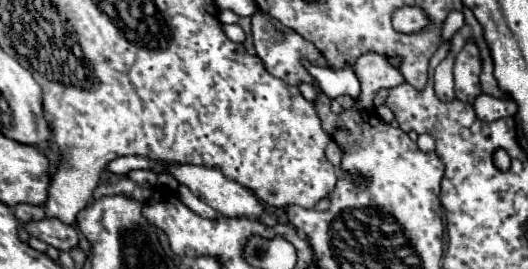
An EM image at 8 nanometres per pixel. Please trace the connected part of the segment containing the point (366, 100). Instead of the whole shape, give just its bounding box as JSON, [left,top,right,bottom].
[356,53,402,109]

